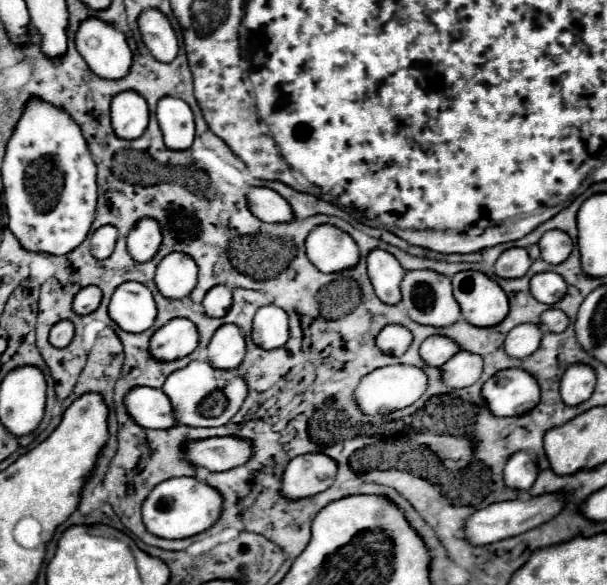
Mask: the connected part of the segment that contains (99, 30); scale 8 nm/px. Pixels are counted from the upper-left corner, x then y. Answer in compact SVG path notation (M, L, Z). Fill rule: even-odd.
M97 16L85 18L75 32L75 46L87 66L101 78L123 78L133 62L125 34Z

